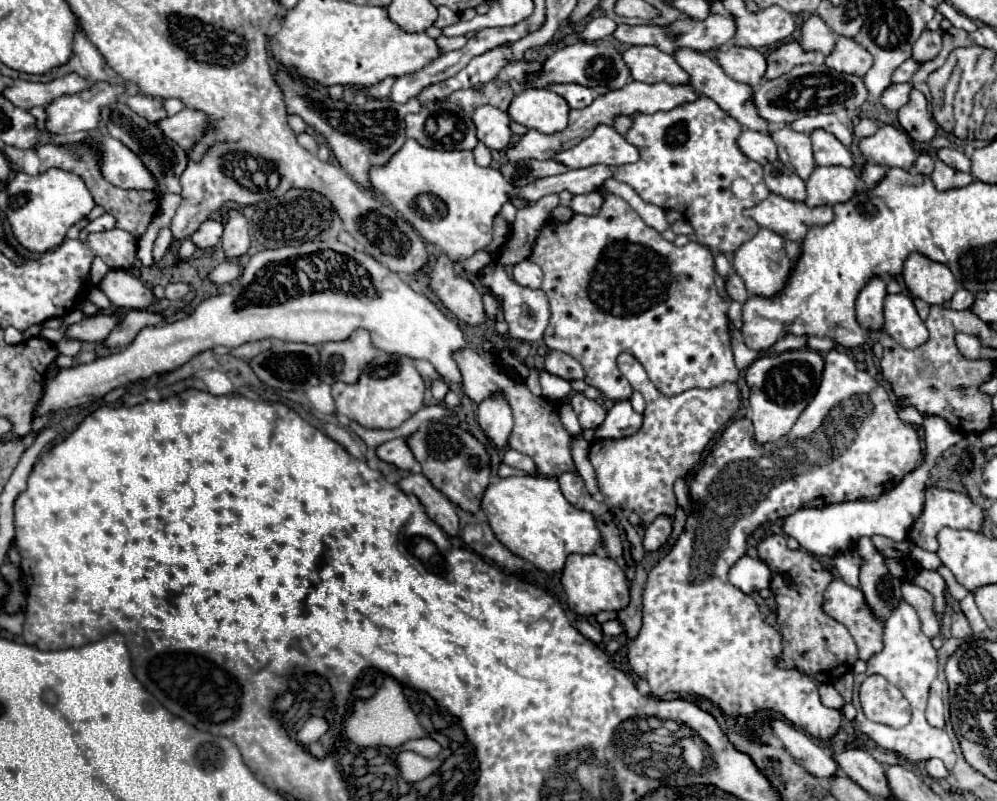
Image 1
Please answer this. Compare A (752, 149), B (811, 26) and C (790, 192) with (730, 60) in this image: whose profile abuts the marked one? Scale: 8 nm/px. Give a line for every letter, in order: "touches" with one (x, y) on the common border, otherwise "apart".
A: apart
B: apart
C: apart

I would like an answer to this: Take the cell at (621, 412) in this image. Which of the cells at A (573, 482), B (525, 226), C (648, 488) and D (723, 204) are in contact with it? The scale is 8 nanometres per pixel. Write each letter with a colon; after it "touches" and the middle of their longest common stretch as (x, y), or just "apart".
A: apart
B: apart
C: touches (625, 436)
D: apart

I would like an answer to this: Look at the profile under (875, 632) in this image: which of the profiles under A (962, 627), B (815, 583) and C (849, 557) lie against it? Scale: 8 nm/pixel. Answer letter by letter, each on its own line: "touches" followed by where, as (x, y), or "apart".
A: apart
B: touches (838, 621)
C: touches (846, 581)

